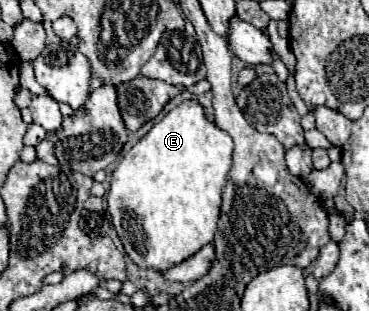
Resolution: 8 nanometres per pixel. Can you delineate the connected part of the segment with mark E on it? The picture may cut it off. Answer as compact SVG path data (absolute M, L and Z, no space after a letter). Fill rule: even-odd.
M188 100L168 112L162 122L154 124L154 128L122 158L112 172L108 212L126 254L136 266L164 272L188 260L202 246L212 242L216 234L216 222L220 218L222 188L226 186L228 172L232 168L232 148L232 138L206 118L204 108L198 102Z

